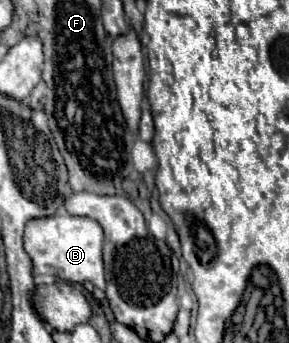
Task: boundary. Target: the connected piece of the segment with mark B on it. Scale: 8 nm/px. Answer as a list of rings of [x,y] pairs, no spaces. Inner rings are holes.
[[[54,214],[46,218],[32,218],[24,232],[24,250],[32,260],[32,274],[52,274],[64,282],[92,282],[104,290],[104,264],[102,264],[104,234],[96,220],[72,214]]]

